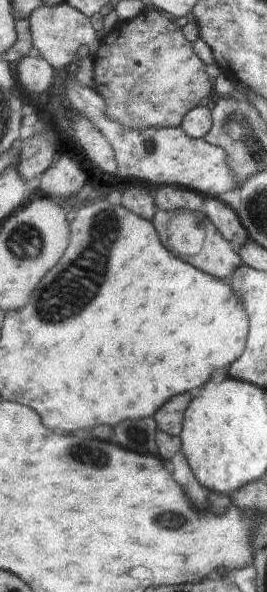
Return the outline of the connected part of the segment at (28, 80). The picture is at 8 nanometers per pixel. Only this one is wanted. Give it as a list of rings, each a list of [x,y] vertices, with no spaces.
[[[42,55],[26,57],[18,65],[18,75],[21,86],[29,93],[47,93],[55,83],[54,65]]]

